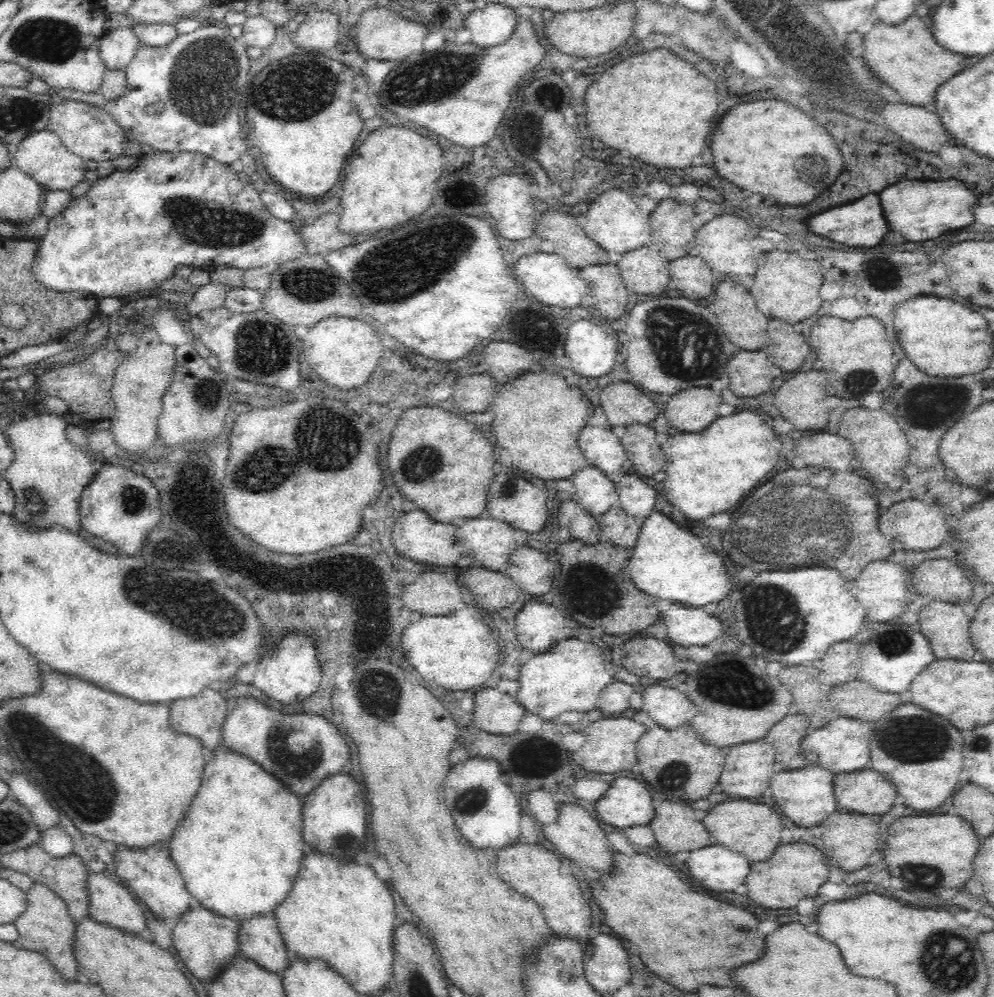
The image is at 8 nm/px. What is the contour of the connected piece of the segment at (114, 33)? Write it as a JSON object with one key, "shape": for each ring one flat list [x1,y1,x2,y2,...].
{"shape":[[131,26,106,32,100,45,100,58,108,70,122,70,140,48,140,40]]}

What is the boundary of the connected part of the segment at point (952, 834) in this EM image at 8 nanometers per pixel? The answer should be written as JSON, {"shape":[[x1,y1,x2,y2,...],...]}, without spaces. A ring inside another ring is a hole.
{"shape":[[950,810,936,816,904,816,889,826,884,858,891,876,904,876,906,891,963,888,973,878,972,860,978,852,978,836,972,825],[912,880,912,882,908,882]]}

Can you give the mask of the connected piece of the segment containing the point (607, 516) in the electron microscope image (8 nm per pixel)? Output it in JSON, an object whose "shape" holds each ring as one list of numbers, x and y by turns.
{"shape":[[612,507,597,518,601,528,601,540,610,541,618,546,630,547,636,544,641,524,629,516,621,507]]}

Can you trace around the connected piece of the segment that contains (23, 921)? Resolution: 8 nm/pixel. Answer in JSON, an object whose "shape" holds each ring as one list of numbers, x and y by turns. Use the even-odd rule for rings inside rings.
{"shape":[[34,883,25,893,26,908,13,922,19,933,20,946,44,954,64,978,74,980,79,966,73,952,76,921,68,914,67,904,51,888,40,883]]}

